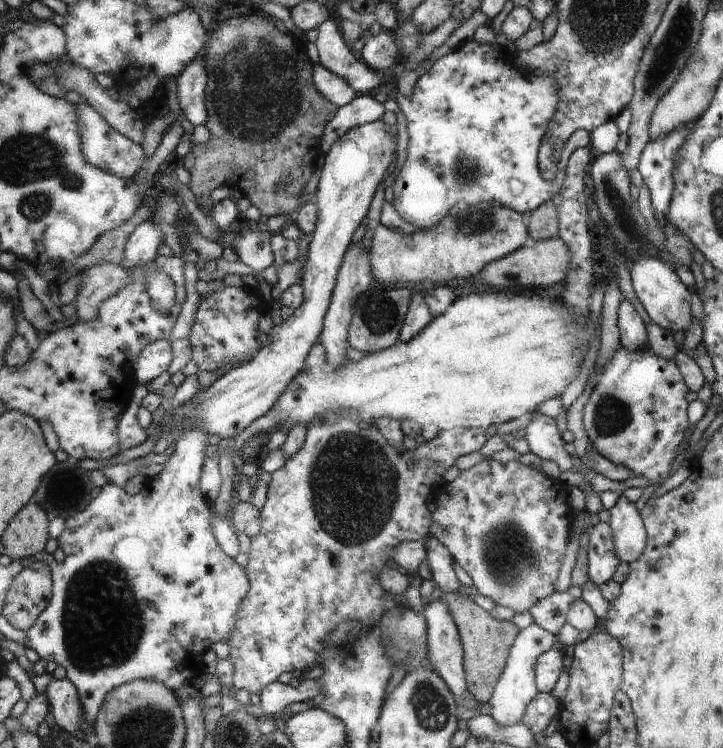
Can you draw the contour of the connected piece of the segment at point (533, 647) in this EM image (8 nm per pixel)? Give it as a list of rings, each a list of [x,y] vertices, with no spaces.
[[[532,623],[527,628],[519,630],[510,650],[510,656],[507,658],[506,668],[503,670],[489,701],[491,706],[489,714],[499,725],[516,725],[522,722],[526,707],[539,693],[538,684],[535,682],[536,661],[552,647],[557,647],[554,634],[538,623]]]

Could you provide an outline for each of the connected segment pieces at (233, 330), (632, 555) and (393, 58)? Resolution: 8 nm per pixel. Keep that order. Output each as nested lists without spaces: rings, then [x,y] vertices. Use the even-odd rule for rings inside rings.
[[[225,286],[208,296],[200,296],[201,301],[196,312],[196,320],[188,337],[191,342],[192,359],[198,363],[199,370],[216,373],[228,370],[251,361],[260,350],[260,318],[272,312],[271,307],[262,297],[260,290],[244,286]]]
[[[622,494],[609,510],[609,525],[613,543],[620,561],[632,564],[641,556],[646,546],[647,534],[638,509]]]
[[[383,30],[378,36],[372,36],[358,54],[360,59],[376,72],[386,70],[400,60],[396,43],[386,33],[386,30]]]

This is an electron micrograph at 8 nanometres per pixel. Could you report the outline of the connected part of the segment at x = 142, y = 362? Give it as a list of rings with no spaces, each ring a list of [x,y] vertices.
[[[167,339],[152,341],[142,352],[138,361],[139,380],[142,384],[154,382],[174,362],[173,343]]]

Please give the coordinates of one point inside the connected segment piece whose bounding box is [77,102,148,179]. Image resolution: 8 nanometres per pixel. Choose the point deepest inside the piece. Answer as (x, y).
(107, 148)

